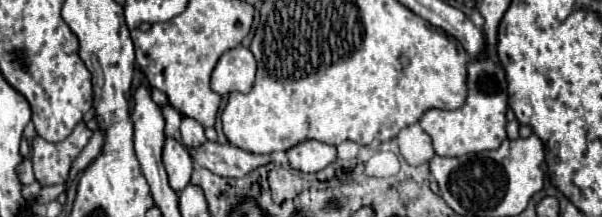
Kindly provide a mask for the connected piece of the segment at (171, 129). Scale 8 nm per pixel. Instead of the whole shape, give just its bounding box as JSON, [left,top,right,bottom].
[162,107,178,139]

